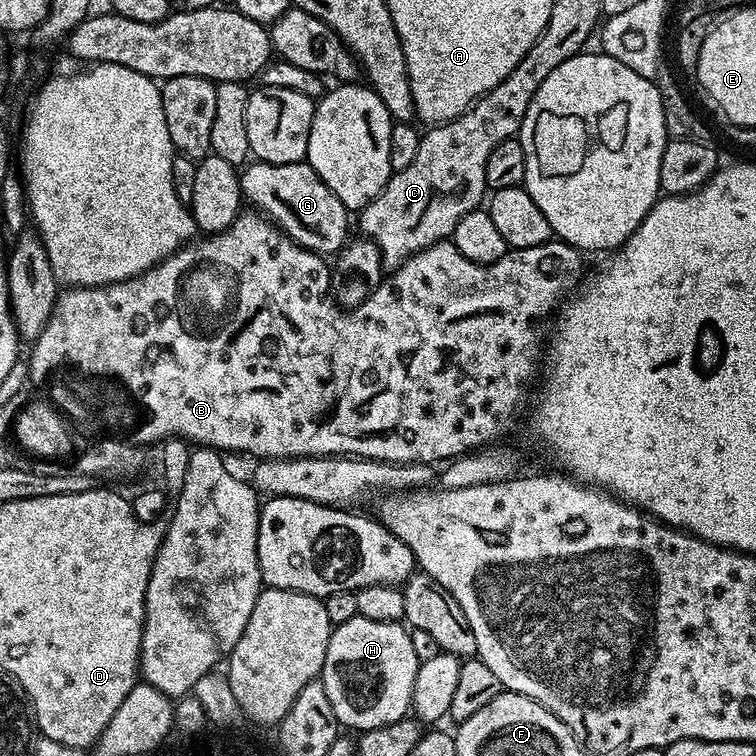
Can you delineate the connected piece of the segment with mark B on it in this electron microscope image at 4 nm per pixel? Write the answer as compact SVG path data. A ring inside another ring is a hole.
M244 210L226 230L204 234L185 243L161 264L155 264L144 275L135 276L133 280L104 284L101 288L65 287L57 295L56 305L46 326L31 345L32 357L27 357L26 360L28 375L33 381L43 382L52 364L66 364L91 376L111 376L131 392L141 392L144 404L148 404L148 412L152 412L148 428L140 432L140 436L144 436L144 446L156 446L170 436L178 436L196 446L223 450L225 453L249 452L255 458L351 456L365 460L384 460L388 464L432 466L435 465L435 460L447 462L465 452L475 452L503 437L500 435L511 426L512 419L527 402L532 379L535 376L537 379L542 349L546 344L544 319L552 311L553 315L561 301L577 287L581 279L580 271L584 268L583 259L585 257L580 249L553 238L538 246L509 248L502 254L502 258L492 264L479 264L470 262L470 258L466 258L466 254L462 254L456 244L439 240L414 254L405 264L391 269L360 305L345 310L330 298L330 268L327 263L324 265L325 257L321 253L295 244L267 216L255 210Z

